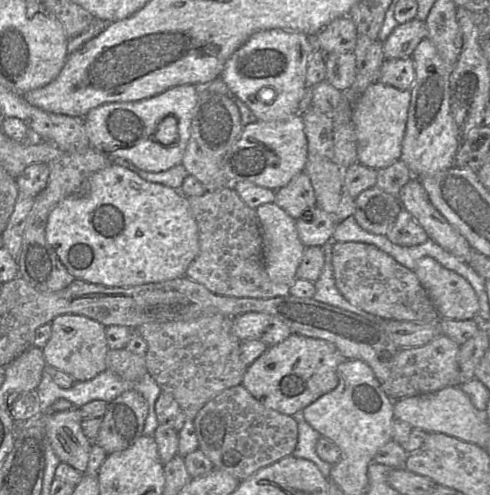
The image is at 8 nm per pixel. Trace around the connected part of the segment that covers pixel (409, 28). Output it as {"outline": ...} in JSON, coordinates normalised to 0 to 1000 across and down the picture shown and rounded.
{"outline":[[[849,36],[814,48],[782,83],[786,119],[839,115],[851,91],[871,75],[867,42]]]}

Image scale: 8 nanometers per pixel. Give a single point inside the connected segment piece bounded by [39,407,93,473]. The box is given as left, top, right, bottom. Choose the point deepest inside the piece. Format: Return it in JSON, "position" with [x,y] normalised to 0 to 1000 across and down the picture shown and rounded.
{"position":[129,865]}

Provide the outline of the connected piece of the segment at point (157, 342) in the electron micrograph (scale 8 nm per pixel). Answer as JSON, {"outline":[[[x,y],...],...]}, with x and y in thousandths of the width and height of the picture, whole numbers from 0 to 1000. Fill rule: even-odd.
{"outline":[[[453,634],[388,648],[296,653],[280,671],[302,695],[302,752],[329,784],[353,798],[380,846],[396,848],[406,828],[455,788],[494,774],[508,737],[492,725],[492,695],[473,671],[476,640]]]}

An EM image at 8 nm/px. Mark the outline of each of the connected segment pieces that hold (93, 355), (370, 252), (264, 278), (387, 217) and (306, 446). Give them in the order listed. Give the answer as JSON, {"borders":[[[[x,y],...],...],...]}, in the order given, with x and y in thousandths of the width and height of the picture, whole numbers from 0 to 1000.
{"borders":[[[[129,634],[104,651],[104,679],[86,703],[96,739],[120,745],[155,770],[178,770],[218,747],[216,715],[222,707],[210,655],[176,638]]],[[[684,489],[678,497],[684,576],[718,616],[782,644],[890,653],[900,642],[845,547],[763,495],[739,489]]],[[[476,378],[384,398],[406,469],[406,511],[386,533],[380,558],[451,598],[559,602],[590,596],[586,574],[561,572],[543,552],[535,465],[522,426],[504,416]]],[[[765,374],[724,400],[720,436],[739,463],[786,475],[822,422],[814,396],[794,392]]],[[[608,830],[594,840],[608,859],[608,893],[596,921],[637,931],[665,968],[676,966],[673,952],[680,937],[657,929],[645,913],[647,891],[657,879],[622,848],[618,830]]]]}

